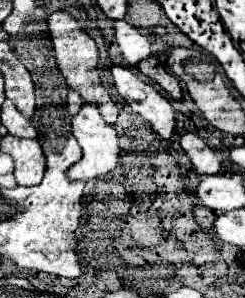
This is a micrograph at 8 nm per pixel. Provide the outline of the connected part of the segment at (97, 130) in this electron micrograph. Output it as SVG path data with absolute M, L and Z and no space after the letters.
M86 102L80 112L72 118L72 132L78 140L78 144L82 146L84 150L84 156L78 164L74 164L74 168L70 168L68 176L72 180L92 180L94 176L102 176L102 174L108 174L110 170L116 168L116 162L118 162L118 156L120 156L120 146L118 146L118 132L112 124L108 124L100 112L98 112L98 106L96 104L90 104Z

